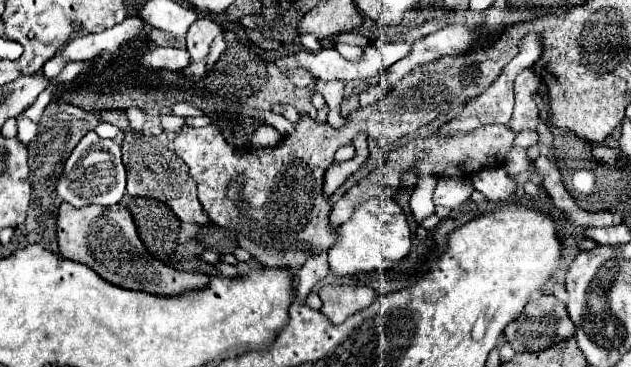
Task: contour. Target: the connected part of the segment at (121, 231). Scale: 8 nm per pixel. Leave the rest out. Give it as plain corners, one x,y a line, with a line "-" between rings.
62,203
58,213
58,245
62,257
92,267
104,281
122,289
134,289
162,297
176,297
186,291
202,289
210,283
208,275
204,273
176,271
154,259
140,241
130,211
122,205
86,205
82,209
76,209
68,203

